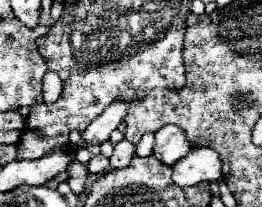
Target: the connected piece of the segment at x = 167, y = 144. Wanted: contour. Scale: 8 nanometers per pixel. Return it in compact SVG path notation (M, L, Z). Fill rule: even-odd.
M166 125L156 131L154 157L166 165L174 165L190 153L192 145L186 139L186 133L178 125Z

